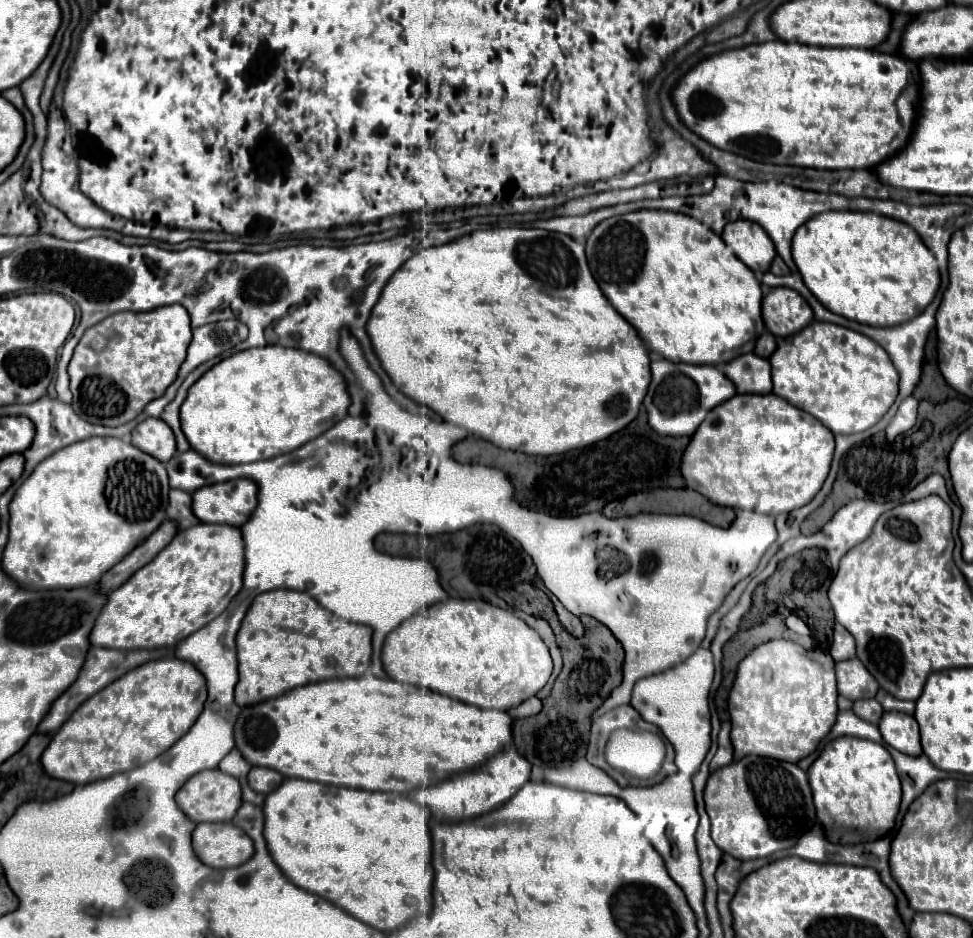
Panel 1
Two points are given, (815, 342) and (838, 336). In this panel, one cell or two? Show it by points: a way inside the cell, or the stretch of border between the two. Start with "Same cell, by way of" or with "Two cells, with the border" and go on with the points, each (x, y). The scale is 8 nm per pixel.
Same cell, by way of (822, 326)

